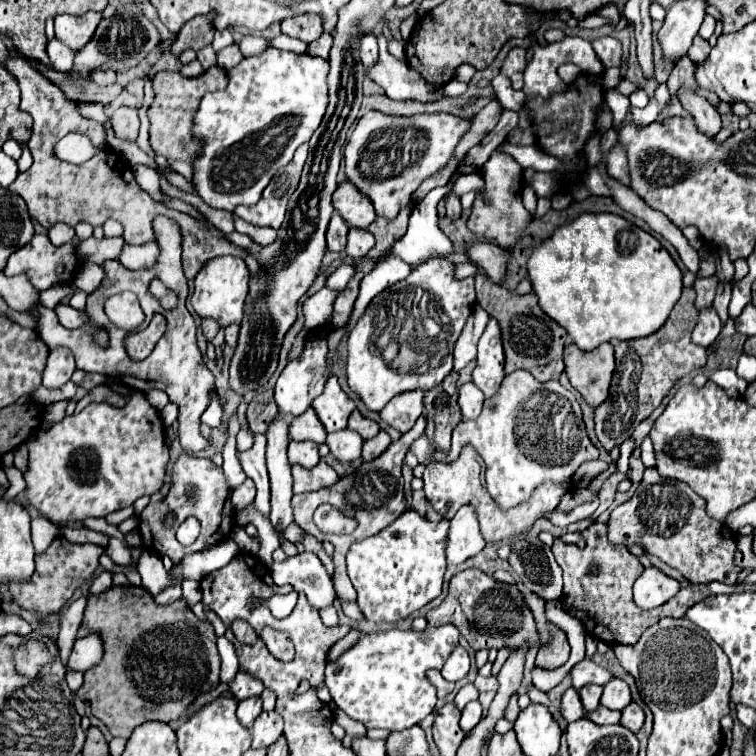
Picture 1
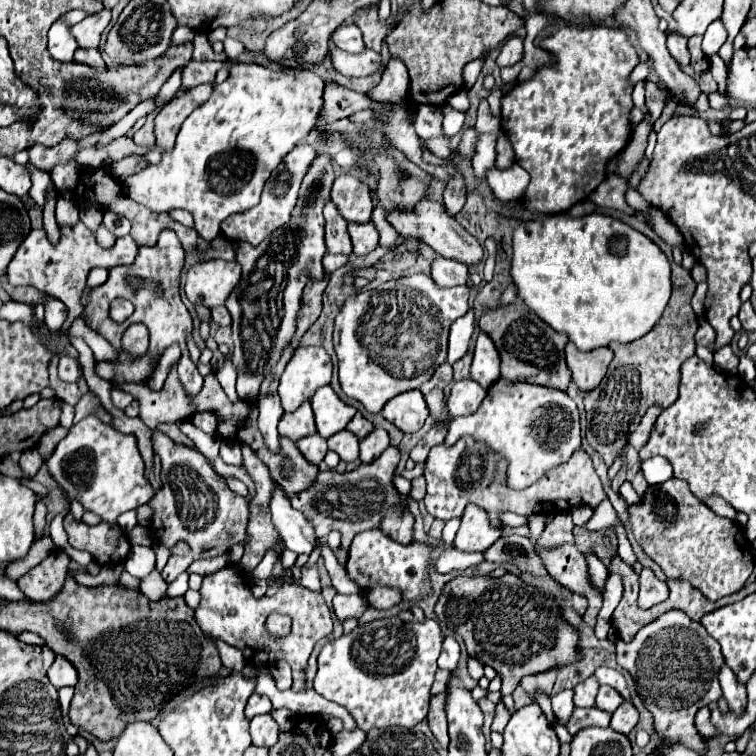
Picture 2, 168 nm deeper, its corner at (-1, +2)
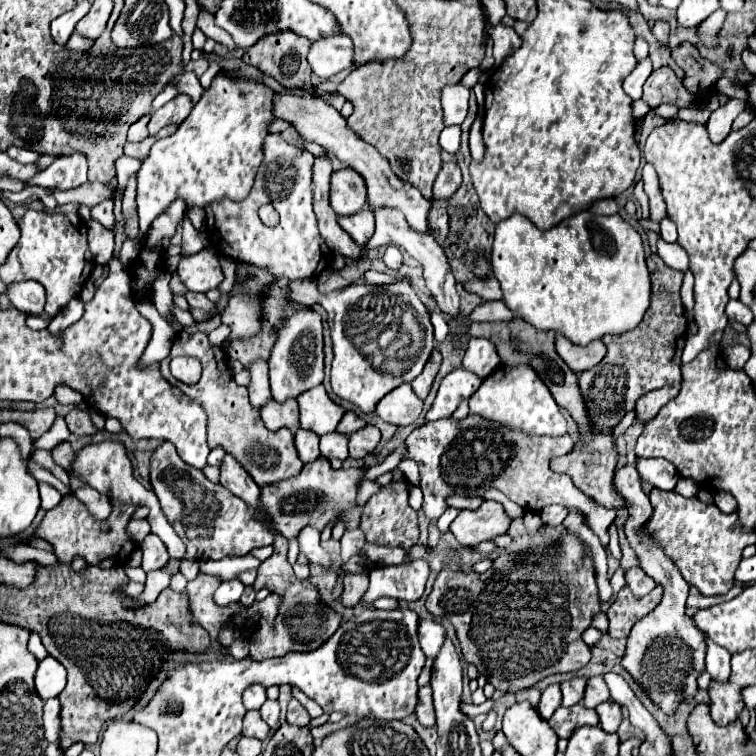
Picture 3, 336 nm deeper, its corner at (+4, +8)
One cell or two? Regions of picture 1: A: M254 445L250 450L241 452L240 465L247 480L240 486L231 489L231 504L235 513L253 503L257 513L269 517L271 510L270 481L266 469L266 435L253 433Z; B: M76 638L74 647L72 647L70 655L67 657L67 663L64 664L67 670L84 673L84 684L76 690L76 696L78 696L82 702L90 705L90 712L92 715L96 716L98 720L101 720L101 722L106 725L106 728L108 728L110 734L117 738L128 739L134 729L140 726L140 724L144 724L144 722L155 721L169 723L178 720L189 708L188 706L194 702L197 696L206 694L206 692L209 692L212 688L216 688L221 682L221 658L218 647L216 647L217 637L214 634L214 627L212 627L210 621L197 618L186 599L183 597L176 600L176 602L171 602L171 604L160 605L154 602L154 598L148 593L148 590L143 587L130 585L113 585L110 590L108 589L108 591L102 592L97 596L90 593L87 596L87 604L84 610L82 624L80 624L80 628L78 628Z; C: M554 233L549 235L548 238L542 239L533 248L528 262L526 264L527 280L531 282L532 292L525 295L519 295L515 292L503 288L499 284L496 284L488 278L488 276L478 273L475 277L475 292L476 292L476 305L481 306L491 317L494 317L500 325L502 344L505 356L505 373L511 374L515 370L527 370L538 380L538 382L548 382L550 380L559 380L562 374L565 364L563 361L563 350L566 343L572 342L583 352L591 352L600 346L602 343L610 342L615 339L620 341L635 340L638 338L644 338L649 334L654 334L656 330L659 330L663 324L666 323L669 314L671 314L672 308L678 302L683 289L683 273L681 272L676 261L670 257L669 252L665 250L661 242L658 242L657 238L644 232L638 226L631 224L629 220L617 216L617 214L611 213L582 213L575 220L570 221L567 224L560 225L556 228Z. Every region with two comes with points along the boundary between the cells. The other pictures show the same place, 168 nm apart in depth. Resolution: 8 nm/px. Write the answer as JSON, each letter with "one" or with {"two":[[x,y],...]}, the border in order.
{"A":{"two":[[247,478],[251,479],[255,488],[253,503]]},"B":{"two":[[77,639],[89,633],[96,633],[101,639],[103,646],[101,658],[83,672]]},"C":{"two":[[532,291],[536,296],[537,304],[565,331],[568,335],[568,340]]}}

